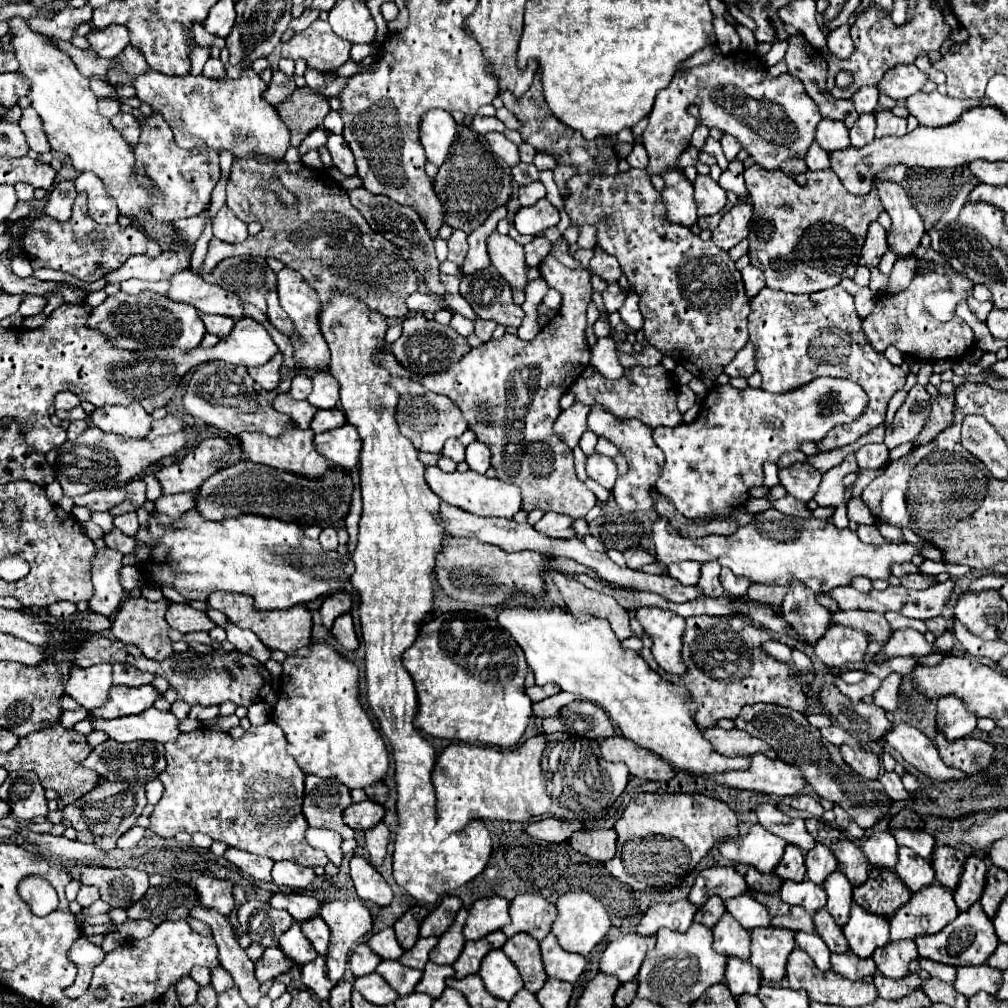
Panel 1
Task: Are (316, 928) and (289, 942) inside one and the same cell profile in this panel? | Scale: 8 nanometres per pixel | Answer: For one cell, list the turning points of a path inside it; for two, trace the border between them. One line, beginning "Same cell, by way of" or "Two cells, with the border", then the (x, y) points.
Two cells, with the border (299, 922), (302, 933), (304, 933), (304, 935), (308, 938), (308, 941), (312, 943), (312, 947), (314, 947), (314, 949), (319, 954)

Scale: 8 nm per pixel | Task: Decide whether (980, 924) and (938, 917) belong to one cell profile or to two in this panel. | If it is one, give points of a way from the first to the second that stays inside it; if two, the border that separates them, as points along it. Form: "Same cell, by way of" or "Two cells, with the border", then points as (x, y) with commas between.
Two cells, with the border (915, 940), (921, 936), (938, 934), (946, 925), (949, 925), (958, 917), (959, 912)

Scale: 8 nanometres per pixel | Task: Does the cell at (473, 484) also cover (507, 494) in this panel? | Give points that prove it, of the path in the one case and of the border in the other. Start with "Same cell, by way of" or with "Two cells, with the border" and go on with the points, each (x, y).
Same cell, by way of (489, 491)

